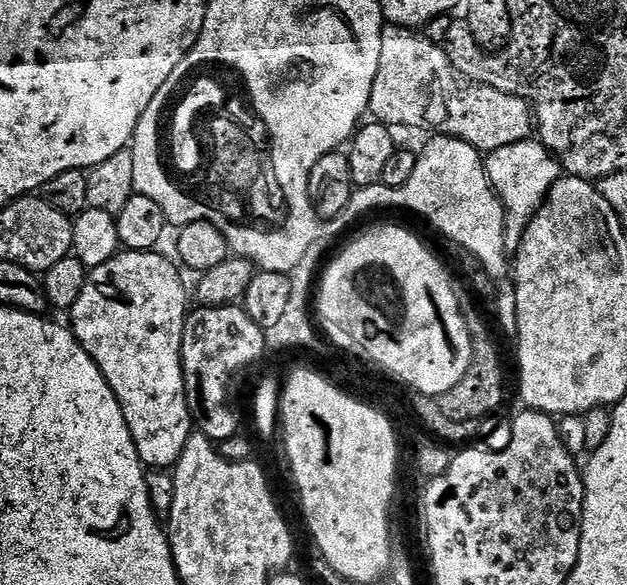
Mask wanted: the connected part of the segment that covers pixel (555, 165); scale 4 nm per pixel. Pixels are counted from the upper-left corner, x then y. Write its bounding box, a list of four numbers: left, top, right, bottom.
[485,138,561,250]

